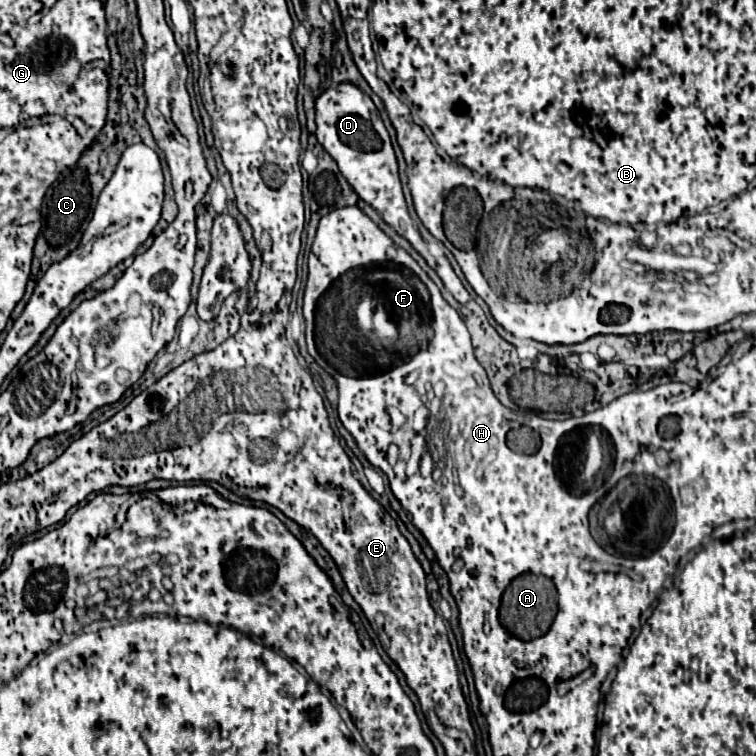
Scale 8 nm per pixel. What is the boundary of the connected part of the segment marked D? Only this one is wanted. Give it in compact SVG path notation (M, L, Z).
M339 83L337 87L327 87L315 99L315 123L317 123L315 135L317 135L317 141L337 161L339 171L343 171L345 179L351 183L351 187L357 191L357 195L363 201L367 201L371 207L375 207L379 211L379 215L383 217L383 221L389 223L397 233L401 233L423 255L423 259L441 277L445 289L461 305L465 305L472 297L467 293L467 289L459 277L455 275L451 263L449 261L439 263L427 251L427 243L421 239L419 231L415 229L415 225L409 217L407 203L405 203L403 189L401 189L401 181L399 181L399 173L397 173L397 159L393 153L389 133L387 133L381 117L377 117L377 113L369 113L363 97L365 95L353 83Z

